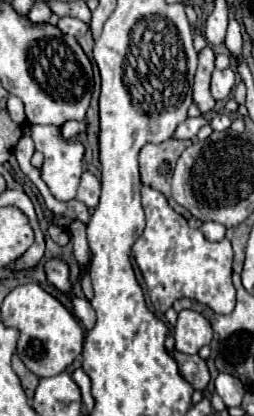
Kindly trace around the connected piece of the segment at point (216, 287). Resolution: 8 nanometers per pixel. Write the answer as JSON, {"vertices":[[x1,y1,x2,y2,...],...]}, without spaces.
{"vertices":[[141,188,141,202,147,226,133,246,133,258,143,274,155,310,165,312,175,300,191,298,207,304,217,314,233,312,235,288,231,282,231,242,227,238,221,242,209,242,201,230,191,228,187,220,167,204,165,196,153,188]]}

